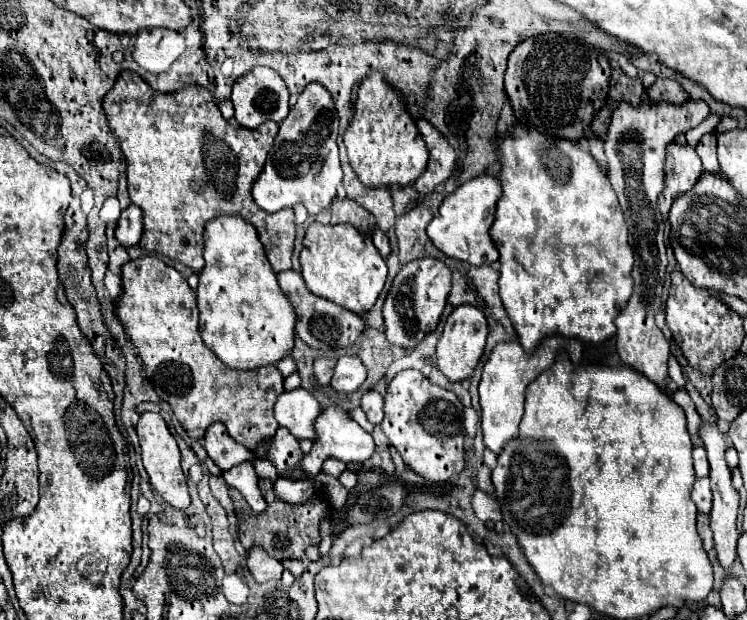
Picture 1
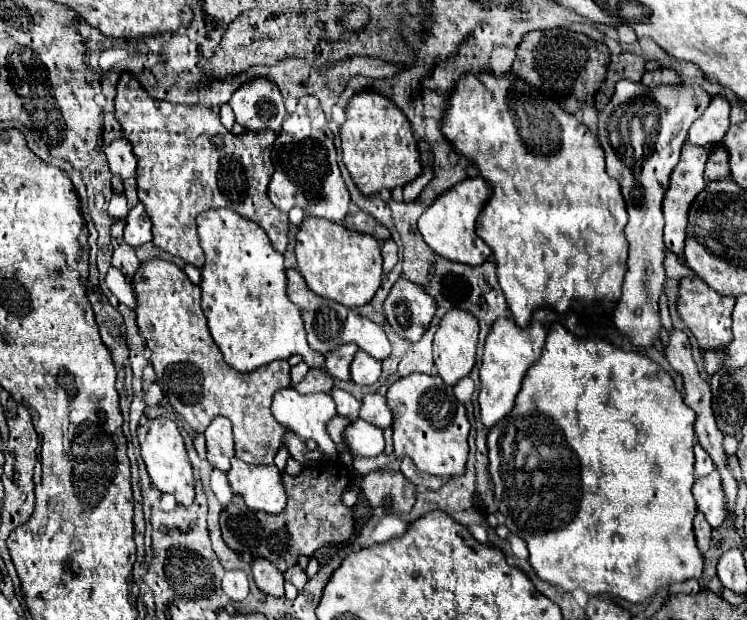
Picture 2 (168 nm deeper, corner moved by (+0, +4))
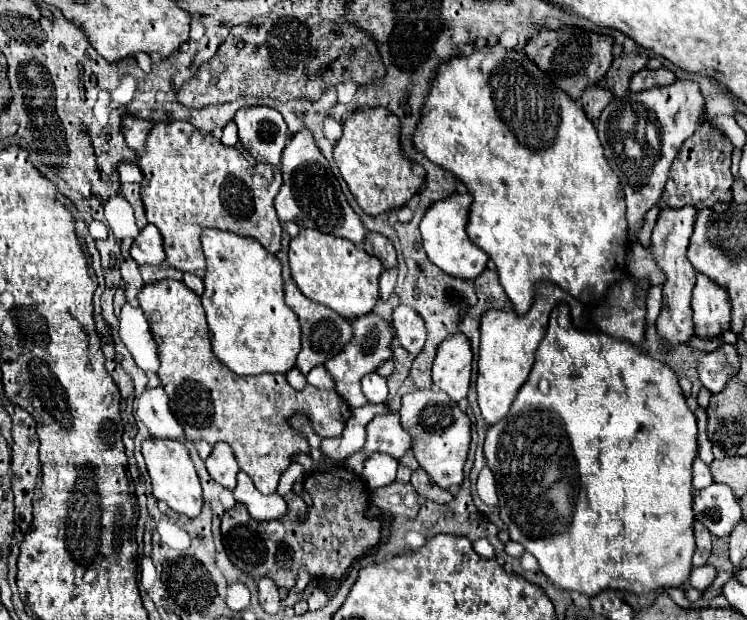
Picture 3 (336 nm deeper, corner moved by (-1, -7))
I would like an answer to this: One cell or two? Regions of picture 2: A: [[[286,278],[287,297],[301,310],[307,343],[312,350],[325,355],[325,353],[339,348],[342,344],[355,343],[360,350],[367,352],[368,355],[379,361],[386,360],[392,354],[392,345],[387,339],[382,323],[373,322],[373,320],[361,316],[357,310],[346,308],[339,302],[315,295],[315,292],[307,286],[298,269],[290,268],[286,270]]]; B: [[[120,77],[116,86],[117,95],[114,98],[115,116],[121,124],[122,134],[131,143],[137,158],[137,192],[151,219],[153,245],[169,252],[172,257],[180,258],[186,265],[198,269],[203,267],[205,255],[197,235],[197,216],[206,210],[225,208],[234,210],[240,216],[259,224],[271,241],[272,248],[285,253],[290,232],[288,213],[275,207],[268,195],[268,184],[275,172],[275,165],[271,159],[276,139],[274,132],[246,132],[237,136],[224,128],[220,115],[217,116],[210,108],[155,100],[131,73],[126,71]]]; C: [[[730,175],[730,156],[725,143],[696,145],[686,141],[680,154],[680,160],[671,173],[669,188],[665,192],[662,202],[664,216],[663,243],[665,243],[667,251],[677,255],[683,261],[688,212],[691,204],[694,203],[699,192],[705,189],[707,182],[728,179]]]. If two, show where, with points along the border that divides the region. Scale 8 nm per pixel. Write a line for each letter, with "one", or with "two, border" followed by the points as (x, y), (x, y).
A: one
B: one
C: two, border (726, 150), (718, 147), (706, 159), (703, 169), (703, 178), (706, 182)

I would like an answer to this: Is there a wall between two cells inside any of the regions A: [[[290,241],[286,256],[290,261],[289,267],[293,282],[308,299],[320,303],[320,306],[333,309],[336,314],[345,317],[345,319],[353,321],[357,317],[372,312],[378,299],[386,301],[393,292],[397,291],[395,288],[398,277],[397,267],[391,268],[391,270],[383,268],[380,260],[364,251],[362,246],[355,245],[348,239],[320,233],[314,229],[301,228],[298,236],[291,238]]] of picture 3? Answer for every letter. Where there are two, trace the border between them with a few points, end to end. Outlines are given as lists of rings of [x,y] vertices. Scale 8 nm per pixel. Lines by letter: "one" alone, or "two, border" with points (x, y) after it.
A: two, border (383, 268), (378, 278), (378, 293), (380, 297)

